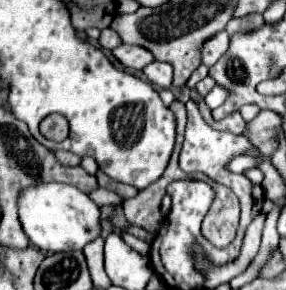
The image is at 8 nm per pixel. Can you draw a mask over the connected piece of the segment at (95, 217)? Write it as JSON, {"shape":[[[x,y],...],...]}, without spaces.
{"shape":[[[36,183],[18,195],[18,215],[28,239],[46,253],[84,249],[90,239],[100,235],[100,209],[78,187],[64,183]]]}

